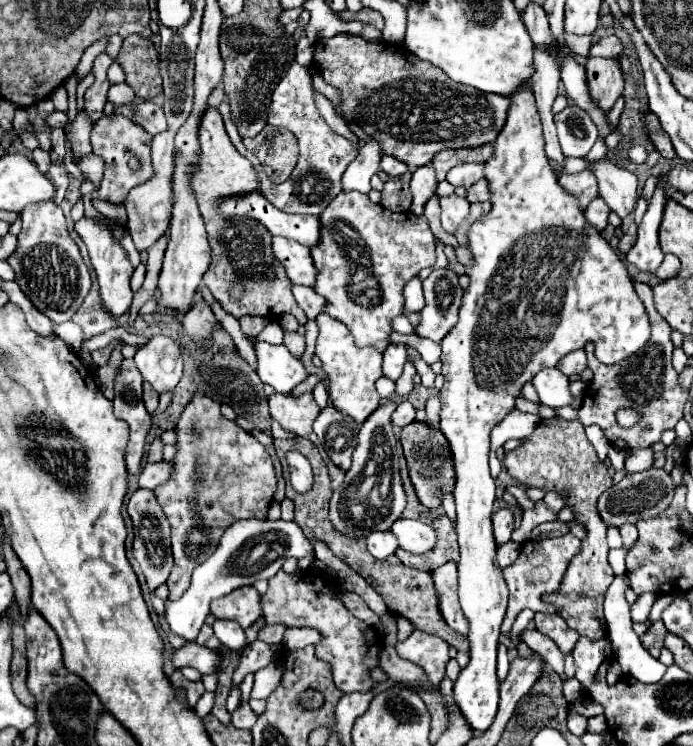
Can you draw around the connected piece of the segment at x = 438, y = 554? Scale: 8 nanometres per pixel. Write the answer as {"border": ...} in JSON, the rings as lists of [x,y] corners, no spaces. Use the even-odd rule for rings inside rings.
{"border":[[[444,515],[444,517],[436,519],[432,523],[432,527],[438,533],[438,543],[432,551],[428,551],[424,555],[412,555],[404,549],[396,549],[396,557],[404,565],[408,565],[412,569],[418,569],[418,571],[432,571],[432,569],[436,569],[436,567],[440,567],[448,561],[456,563],[456,559],[458,559],[458,541],[456,541],[456,531],[454,531],[452,521]]]}

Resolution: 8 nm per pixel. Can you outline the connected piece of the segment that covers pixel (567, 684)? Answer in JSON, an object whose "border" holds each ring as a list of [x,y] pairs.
{"border":[[[566,679],[564,681],[564,697],[568,703],[574,703],[582,693],[580,693],[580,683],[576,679]]]}

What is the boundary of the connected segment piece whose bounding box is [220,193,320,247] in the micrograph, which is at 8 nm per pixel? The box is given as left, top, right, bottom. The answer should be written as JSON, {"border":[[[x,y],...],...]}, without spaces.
{"border":[[[260,193],[242,197],[226,197],[220,201],[220,213],[224,217],[250,217],[262,223],[272,235],[294,239],[306,247],[318,245],[320,241],[320,219],[316,215],[288,215],[276,209]]]}

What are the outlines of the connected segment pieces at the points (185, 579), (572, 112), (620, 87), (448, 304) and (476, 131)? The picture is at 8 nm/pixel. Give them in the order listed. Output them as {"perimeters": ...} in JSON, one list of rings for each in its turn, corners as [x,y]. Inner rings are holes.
{"perimeters":[[[[196,393],[176,425],[178,451],[172,459],[172,477],[154,489],[170,527],[174,567],[166,581],[170,599],[178,599],[190,585],[196,561],[206,561],[220,543],[224,529],[240,519],[266,519],[276,491],[276,475],[268,451],[250,433],[220,413],[220,403]]],[[[568,105],[554,117],[554,121],[564,155],[586,157],[586,153],[598,141],[596,125],[582,109],[576,109],[576,105]]],[[[618,57],[588,59],[586,73],[592,99],[598,103],[600,109],[608,113],[624,91],[624,73],[620,69]]],[[[436,269],[432,275],[424,281],[424,297],[426,305],[420,311],[420,323],[414,327],[414,333],[418,337],[428,337],[432,341],[442,341],[442,337],[456,325],[458,321],[458,309],[462,301],[462,287],[458,285],[458,275],[450,269]]],[[[342,33],[332,39],[322,39],[314,47],[316,71],[342,95],[342,105],[336,109],[336,113],[344,121],[360,125],[370,137],[382,143],[386,153],[392,153],[412,169],[430,165],[432,157],[444,149],[476,149],[476,145],[494,143],[506,123],[510,99],[494,93],[480,93],[478,89],[454,83],[442,69],[412,57],[412,53],[402,46],[372,43],[358,35]]]]}

